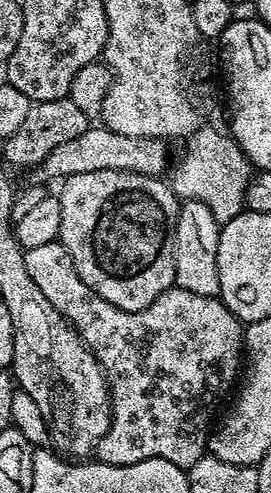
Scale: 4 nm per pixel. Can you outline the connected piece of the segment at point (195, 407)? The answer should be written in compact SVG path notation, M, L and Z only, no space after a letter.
M57 241L54 246L42 244L42 248L27 251L26 255L34 283L80 332L108 378L112 423L96 446L95 457L110 465L132 465L150 460L151 457L161 457L183 468L193 466L197 460L205 457L210 431L214 426L212 413L224 389L232 381L237 381L236 369L242 366L244 326L240 319L224 307L219 297L179 288L162 292L152 306L138 312L108 309L78 276L74 260L70 260L70 252L66 252L61 242Z

